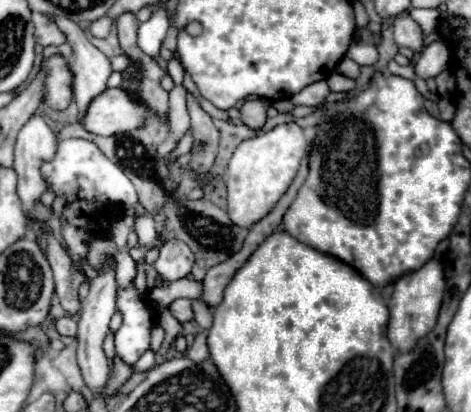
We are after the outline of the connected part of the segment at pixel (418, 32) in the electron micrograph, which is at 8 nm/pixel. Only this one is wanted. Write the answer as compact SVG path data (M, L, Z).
M398 16L392 28L394 28L394 42L400 48L410 48L414 54L420 54L424 50L422 28L410 16Z

